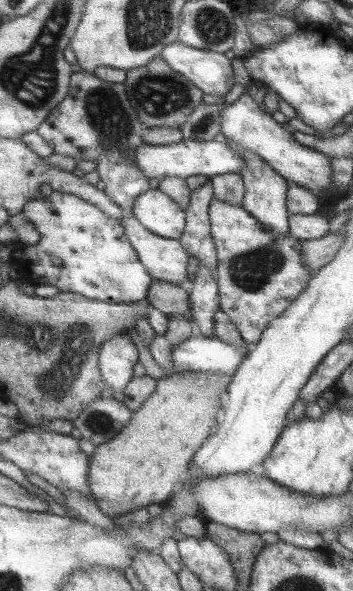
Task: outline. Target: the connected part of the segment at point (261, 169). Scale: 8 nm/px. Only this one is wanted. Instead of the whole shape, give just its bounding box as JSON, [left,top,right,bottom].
[223,136,289,236]

